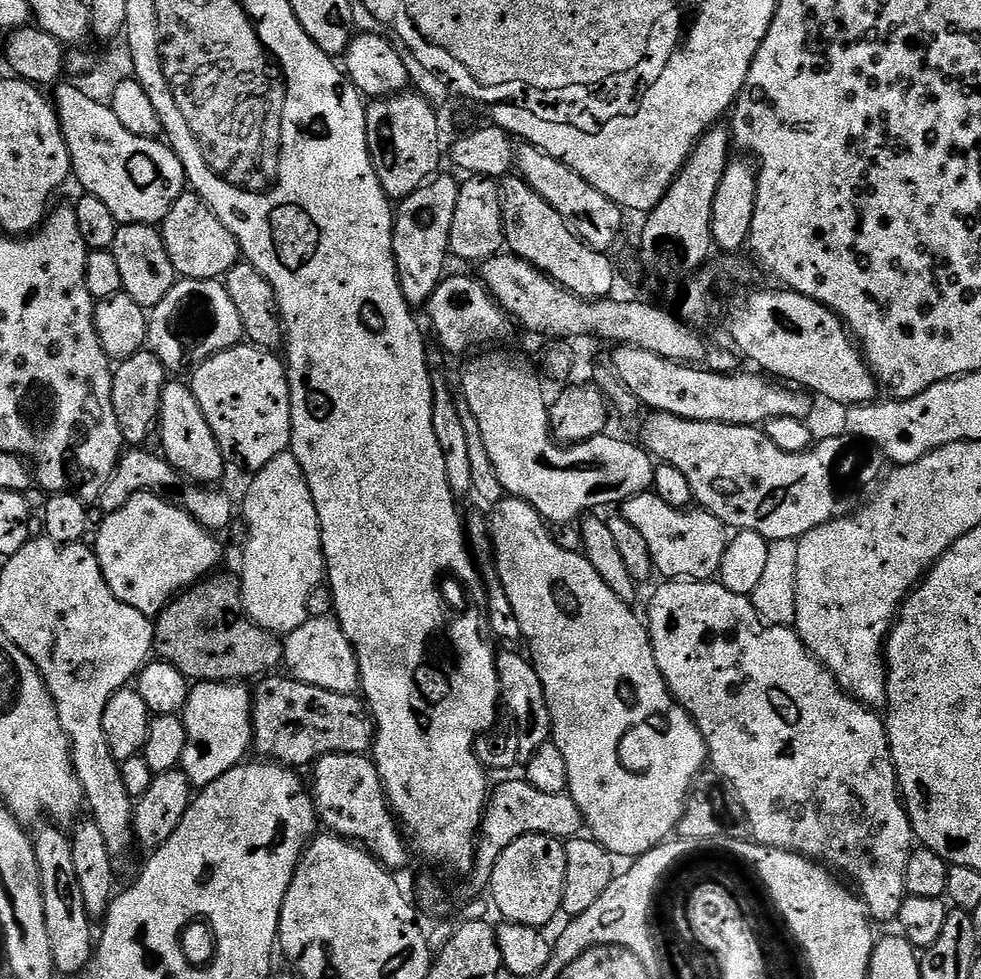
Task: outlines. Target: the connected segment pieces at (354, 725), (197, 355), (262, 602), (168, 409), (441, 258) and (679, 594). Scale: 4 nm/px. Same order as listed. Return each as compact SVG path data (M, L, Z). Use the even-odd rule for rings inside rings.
M284 674L269 675L261 679L256 686L252 692L252 743L255 751L258 750L264 755L261 757L293 770L300 770L303 769L303 764L315 765L317 760L332 752L355 756L371 753L372 741L376 738L376 726L372 713L368 711L367 703L359 695L347 696L322 690L322 686L310 686Z
M177 279L170 294L166 294L166 298L151 309L148 317L147 347L164 363L169 373L187 373L203 360L233 348L244 339L238 306L234 306L234 298L230 298L227 283L220 280Z
M290 450L266 462L266 466L262 466L251 479L252 485L244 496L244 520L248 523L249 540L244 548L244 565L238 571L240 600L244 603L244 614L255 624L268 632L287 634L298 630L298 626L310 619L312 591L319 584L321 587L326 576L318 510L314 510L314 498L306 474Z
M165 383L160 399L158 436L159 432L160 444L164 447L162 455L175 466L177 473L183 474L189 481L201 486L219 485L216 483L224 476L226 461L210 430L210 422L206 422L206 414L202 414L202 406L198 406L187 383Z
M437 175L435 178L428 180L422 187L399 201L394 208L392 253L394 254L400 289L410 306L417 306L416 304L427 305L428 299L431 298L434 290L446 275L444 263L450 260L450 234L454 226L454 206L458 206L460 184L452 176L442 175Z
M672 578L664 582L648 604L646 635L652 641L652 653L662 678L668 684L668 691L692 716L706 742L711 767L716 767L717 774L732 780L733 786L736 787L736 796L744 807L744 816L748 819L749 826L752 827L751 839L757 844L765 844L768 848L798 852L801 856L807 856L809 860L815 860L835 870L841 877L849 876L856 883L855 891L863 900L873 921L895 921L902 910L902 902L906 895L906 862L910 862L914 851L914 833L908 820L908 810L900 794L896 764L892 761L892 751L888 745L888 729L881 713L860 703L855 696L848 695L836 679L812 657L795 627L769 624L761 620L748 596L740 596L737 592L726 590L719 582L683 578Z

